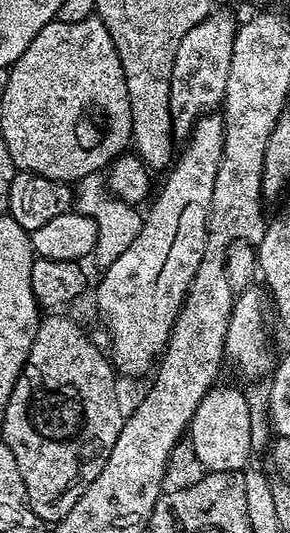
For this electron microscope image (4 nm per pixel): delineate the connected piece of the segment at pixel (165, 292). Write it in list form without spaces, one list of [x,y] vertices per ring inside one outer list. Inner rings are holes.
[[[211,113],[209,115],[202,116],[202,120],[199,121],[197,125],[194,127],[194,132],[190,134],[190,138],[185,140],[184,147],[186,149],[183,151],[181,150],[180,156],[177,158],[176,164],[169,170],[168,176],[170,177],[166,181],[166,185],[163,187],[162,192],[159,193],[158,196],[155,194],[153,196],[152,202],[154,201],[154,204],[150,207],[150,212],[146,211],[144,218],[142,220],[142,228],[140,231],[136,234],[136,239],[132,241],[130,245],[128,245],[128,249],[125,250],[123,254],[121,254],[114,263],[110,265],[110,267],[105,268],[104,274],[106,275],[103,277],[102,280],[98,283],[98,292],[95,293],[94,299],[96,302],[98,302],[98,311],[100,314],[102,314],[102,319],[104,322],[106,322],[106,327],[108,330],[110,330],[110,351],[108,347],[108,355],[109,358],[112,360],[114,364],[114,370],[117,372],[119,376],[122,375],[142,375],[145,373],[146,370],[153,368],[155,364],[157,364],[161,354],[163,351],[166,350],[166,345],[170,341],[170,334],[172,333],[172,329],[174,328],[174,322],[176,321],[176,317],[178,316],[178,310],[182,308],[182,303],[186,300],[186,290],[190,287],[190,282],[192,281],[192,277],[196,277],[196,269],[198,266],[200,266],[200,257],[204,257],[204,245],[206,244],[206,226],[208,225],[208,213],[210,212],[210,206],[212,205],[212,189],[216,189],[216,169],[220,169],[220,157],[224,153],[224,129],[222,128],[222,116],[218,113]]]

